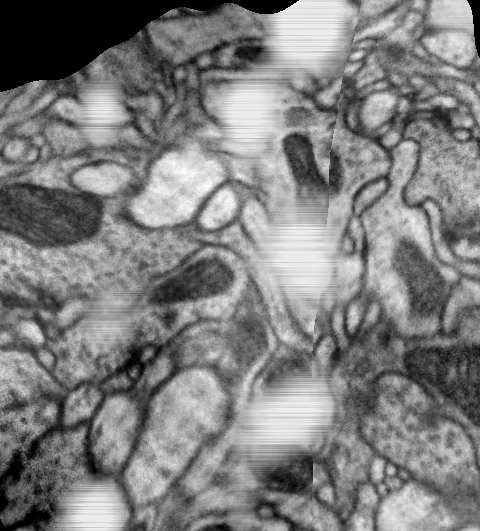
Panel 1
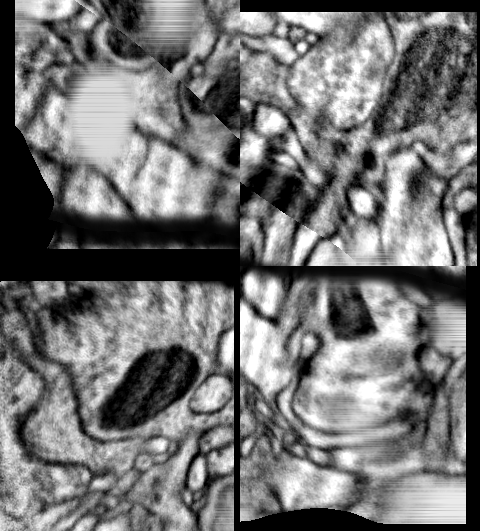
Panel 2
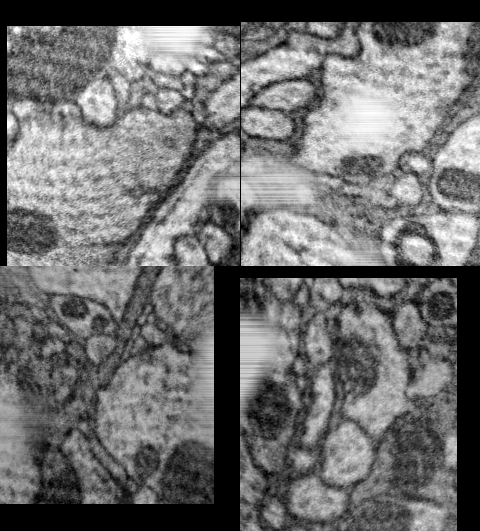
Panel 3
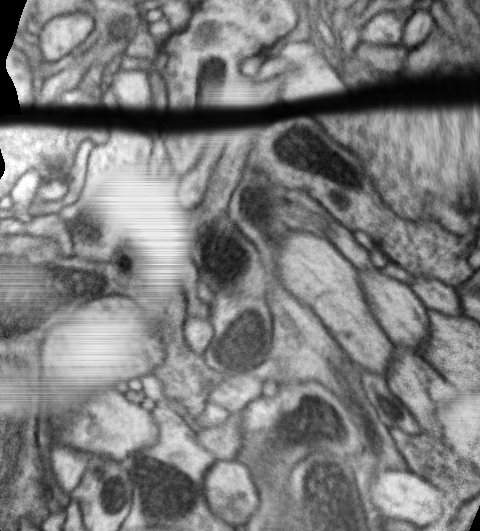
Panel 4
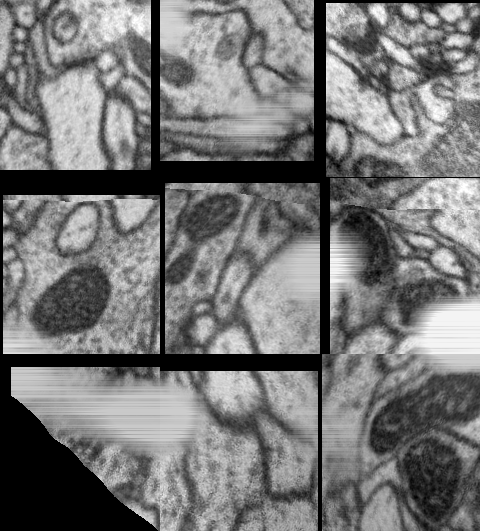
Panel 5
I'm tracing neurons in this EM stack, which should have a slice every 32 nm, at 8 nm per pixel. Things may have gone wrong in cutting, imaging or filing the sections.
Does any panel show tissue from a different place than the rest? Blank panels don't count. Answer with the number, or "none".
3

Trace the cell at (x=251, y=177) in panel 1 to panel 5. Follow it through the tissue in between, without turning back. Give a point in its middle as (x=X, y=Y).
(x=135, y=94)

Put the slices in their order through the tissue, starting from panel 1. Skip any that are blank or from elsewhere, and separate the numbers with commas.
1, 4, 2, 5

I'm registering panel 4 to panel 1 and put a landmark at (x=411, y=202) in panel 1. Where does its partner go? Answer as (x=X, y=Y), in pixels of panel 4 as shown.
(x=104, y=139)

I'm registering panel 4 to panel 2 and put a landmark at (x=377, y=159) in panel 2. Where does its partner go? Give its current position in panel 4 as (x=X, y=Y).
(x=116, y=260)

